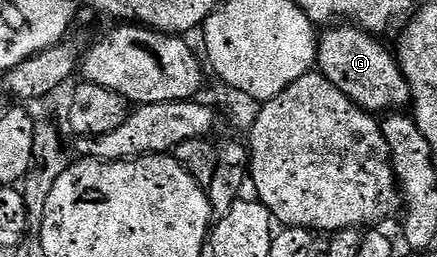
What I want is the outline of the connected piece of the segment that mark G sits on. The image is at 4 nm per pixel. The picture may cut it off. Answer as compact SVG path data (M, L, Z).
M349 23L335 24L333 27L327 28L323 33L326 34L321 34L318 37L317 68L322 76L328 79L328 83L340 87L340 91L344 91L344 95L348 99L352 99L352 103L356 103L366 112L375 115L382 115L387 111L402 111L411 104L410 88L406 82L406 77L402 73L402 68L398 66L397 56L391 50L389 53L378 42L381 40L375 34L367 33L365 29L360 29L357 25Z

